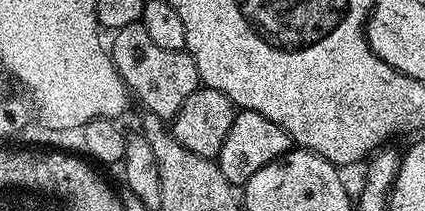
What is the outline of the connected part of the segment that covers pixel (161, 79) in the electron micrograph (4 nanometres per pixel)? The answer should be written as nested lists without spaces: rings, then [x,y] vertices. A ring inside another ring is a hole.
[[[142,21],[114,31],[112,38],[115,39],[112,42],[110,39],[109,53],[128,91],[139,97],[146,113],[156,114],[164,120],[174,119],[181,104],[185,104],[185,100],[189,100],[189,96],[193,96],[193,92],[201,86],[197,64],[193,64],[191,55],[186,50],[168,52],[153,44],[153,39],[145,33]]]

